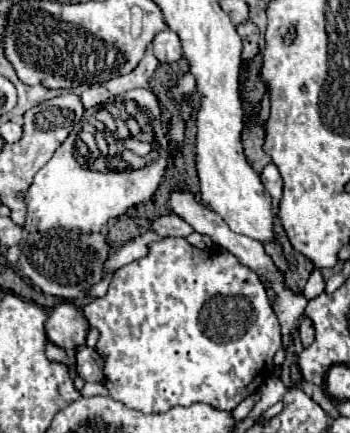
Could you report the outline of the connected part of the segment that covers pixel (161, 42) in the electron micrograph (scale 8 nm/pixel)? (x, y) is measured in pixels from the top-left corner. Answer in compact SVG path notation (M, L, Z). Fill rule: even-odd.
M164 30L164 32L156 34L152 46L154 46L154 54L160 62L176 62L182 56L180 38L172 30Z

